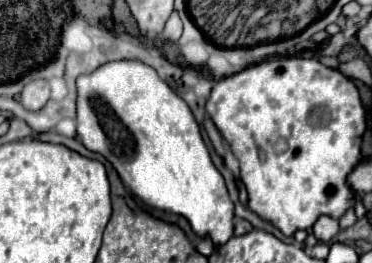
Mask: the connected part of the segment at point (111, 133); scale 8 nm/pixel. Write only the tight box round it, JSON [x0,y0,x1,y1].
[77,61,233,245]

